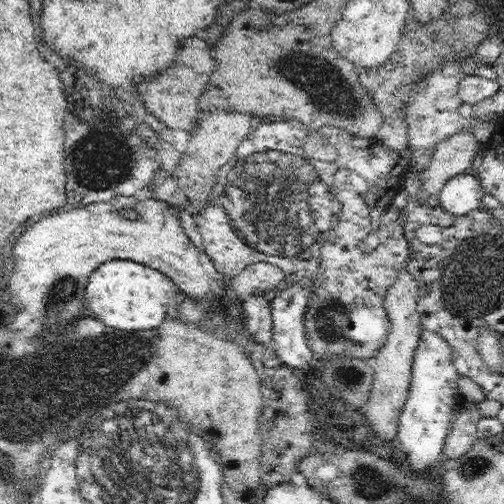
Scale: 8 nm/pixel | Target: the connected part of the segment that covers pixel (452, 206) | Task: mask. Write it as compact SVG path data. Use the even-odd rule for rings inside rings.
M462 173L448 180L436 197L445 211L454 215L467 215L474 209L482 208L484 195L479 178Z

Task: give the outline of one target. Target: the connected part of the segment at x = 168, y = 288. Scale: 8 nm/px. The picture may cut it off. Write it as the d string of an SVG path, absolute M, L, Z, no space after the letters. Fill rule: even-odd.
M114 259L100 264L90 275L85 290L85 303L98 317L98 320L104 322L106 326L124 331L149 330L158 328L168 319L168 316L176 316L175 307L177 305L173 302L177 295L176 289L180 291L171 278L162 274L162 271L150 268L137 261Z

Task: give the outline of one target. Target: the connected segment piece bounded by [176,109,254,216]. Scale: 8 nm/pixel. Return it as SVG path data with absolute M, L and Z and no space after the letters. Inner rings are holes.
M222 109L201 114L198 125L191 132L187 149L181 156L176 173L178 206L181 210L188 210L194 216L207 205L208 196L217 184L220 167L233 157L239 144L249 135L252 130L250 126L253 124L253 118L252 113L246 114Z

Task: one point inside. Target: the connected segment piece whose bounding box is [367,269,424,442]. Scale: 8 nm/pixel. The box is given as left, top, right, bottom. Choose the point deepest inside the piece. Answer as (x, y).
(393, 372)

